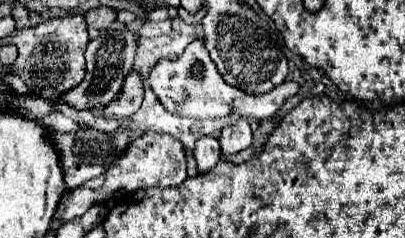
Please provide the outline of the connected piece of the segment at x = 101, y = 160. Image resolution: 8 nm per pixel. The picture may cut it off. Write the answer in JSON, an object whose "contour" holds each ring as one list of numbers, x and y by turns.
{"contour":[[54,111,45,117,40,124,49,130,48,137,53,143,53,147,57,147,57,153,61,155,61,169,65,175,67,189,81,187,89,179,105,173,117,161,117,157,121,157,125,153,125,147,129,147,129,143,131,143,131,137,121,129,113,131,113,133,103,133,99,129,85,129,59,111]]}

